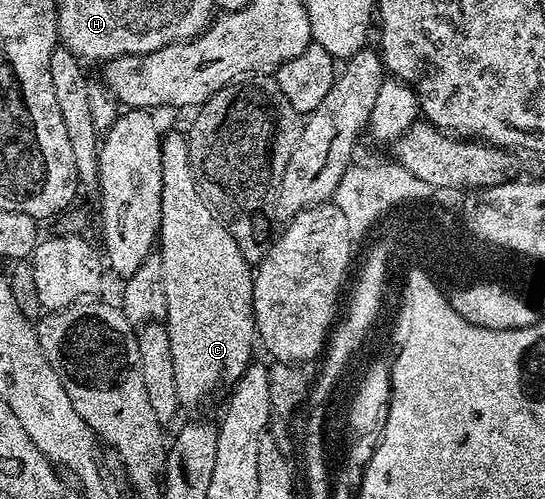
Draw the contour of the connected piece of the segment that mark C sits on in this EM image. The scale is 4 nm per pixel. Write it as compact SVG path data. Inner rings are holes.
M179 134L162 135L161 148L161 224L157 252L163 265L163 283L167 297L165 325L169 332L169 348L173 348L173 372L177 379L180 407L195 406L207 398L222 382L234 384L253 361L251 345L256 345L253 300L253 268L241 256L237 240L227 231L219 215L207 205L195 174L191 171L188 139Z

